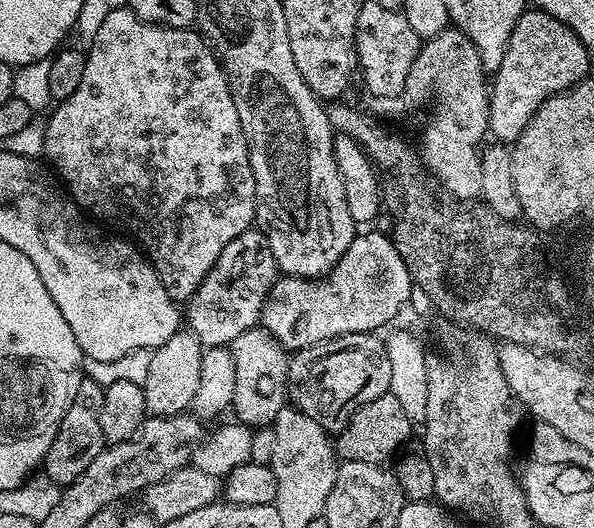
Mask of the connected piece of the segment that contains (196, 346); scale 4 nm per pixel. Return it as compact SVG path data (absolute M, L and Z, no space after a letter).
M180 328L164 344L160 344L150 355L148 360L148 376L142 385L144 404L147 415L156 418L175 418L177 414L185 414L190 410L190 405L196 394L196 387L200 384L200 360L204 347L198 337L188 328Z

